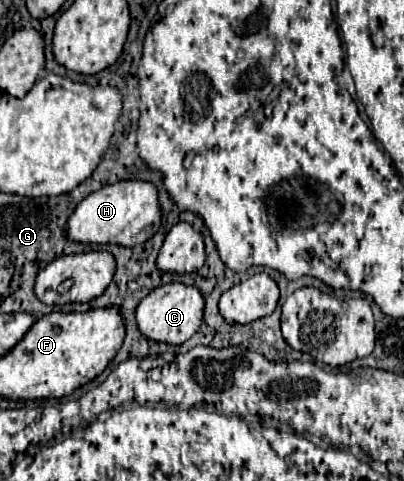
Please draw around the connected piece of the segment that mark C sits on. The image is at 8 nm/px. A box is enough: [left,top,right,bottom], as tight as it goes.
[136,281,204,345]

